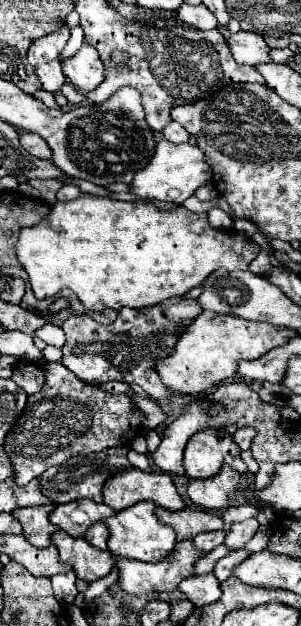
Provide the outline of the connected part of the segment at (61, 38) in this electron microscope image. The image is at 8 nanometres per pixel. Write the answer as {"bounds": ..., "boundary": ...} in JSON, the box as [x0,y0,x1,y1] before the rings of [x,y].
{"bounds":[28,26,70,92],"boundary":[[[62,26],[60,30],[38,38],[38,42],[30,44],[28,50],[28,62],[34,66],[36,76],[42,80],[42,88],[48,92],[56,92],[66,82],[62,68],[60,68],[60,56],[68,42],[70,30]]]}

